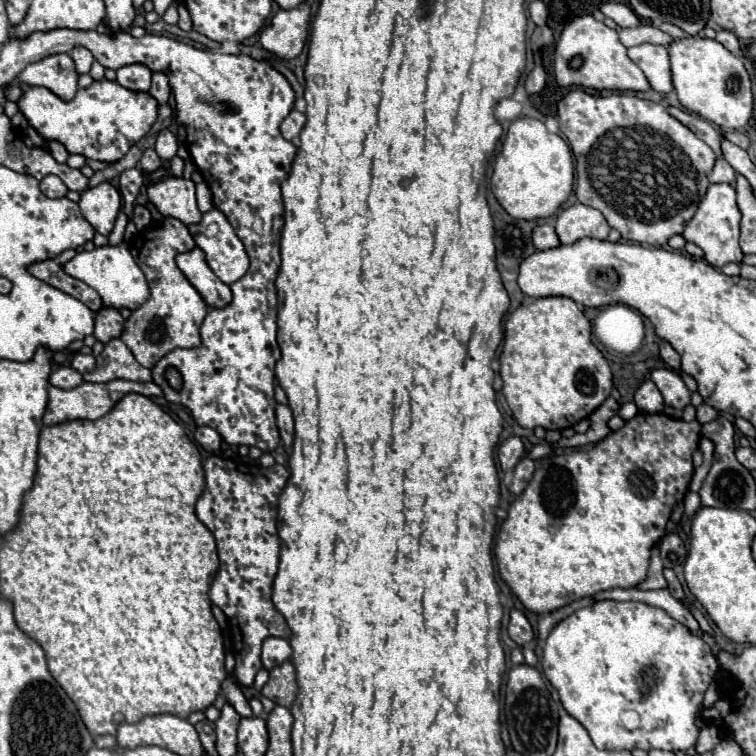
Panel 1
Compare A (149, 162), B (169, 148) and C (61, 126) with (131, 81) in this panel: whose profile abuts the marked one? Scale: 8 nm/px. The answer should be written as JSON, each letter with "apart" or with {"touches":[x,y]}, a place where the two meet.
{"A":"apart","B":"apart","C":{"touches":[130,89]}}

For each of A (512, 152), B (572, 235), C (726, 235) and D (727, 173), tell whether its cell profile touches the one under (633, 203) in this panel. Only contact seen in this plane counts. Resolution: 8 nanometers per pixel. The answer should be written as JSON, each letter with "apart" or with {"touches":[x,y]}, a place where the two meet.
{"A":{"touches":[573,159]},"B":{"touches":[599,211]},"C":{"touches":[696,209]},"D":{"touches":[708,175]}}

